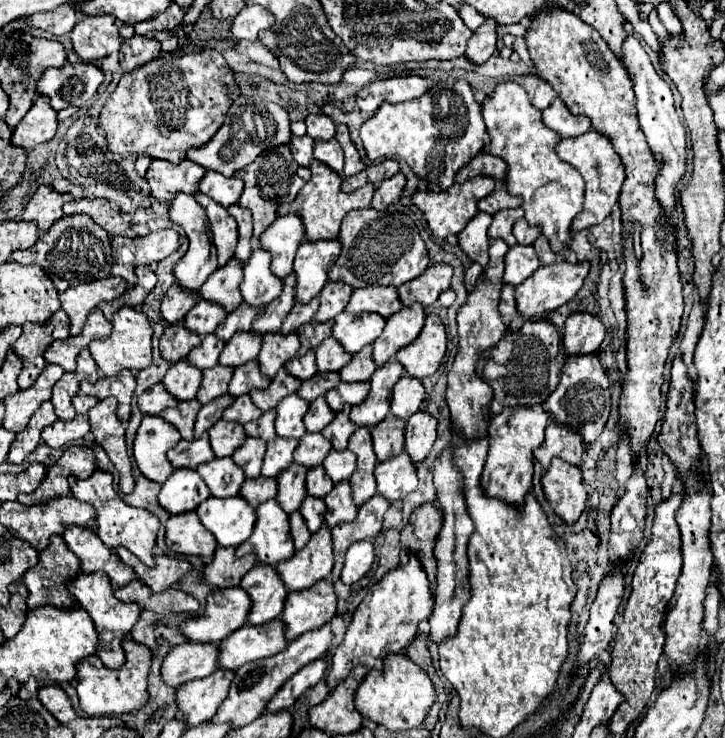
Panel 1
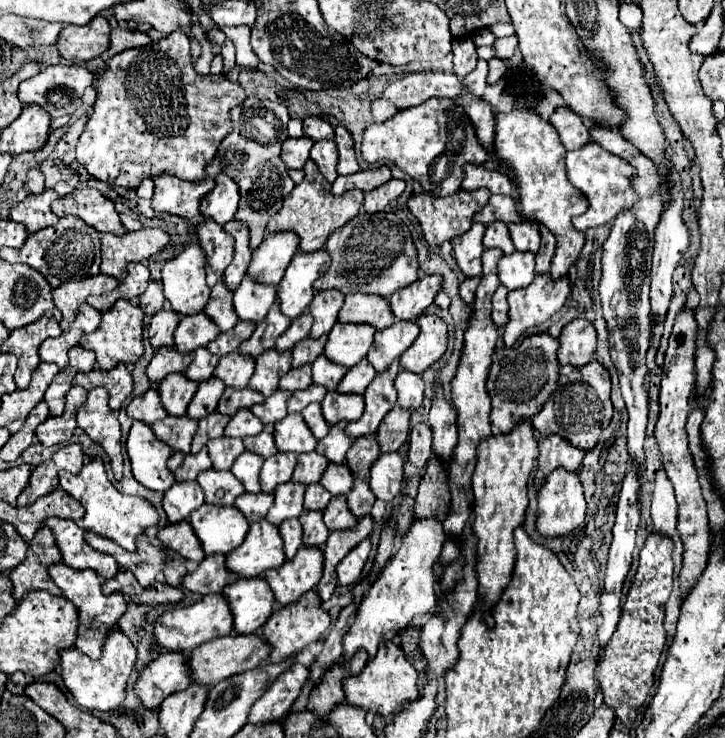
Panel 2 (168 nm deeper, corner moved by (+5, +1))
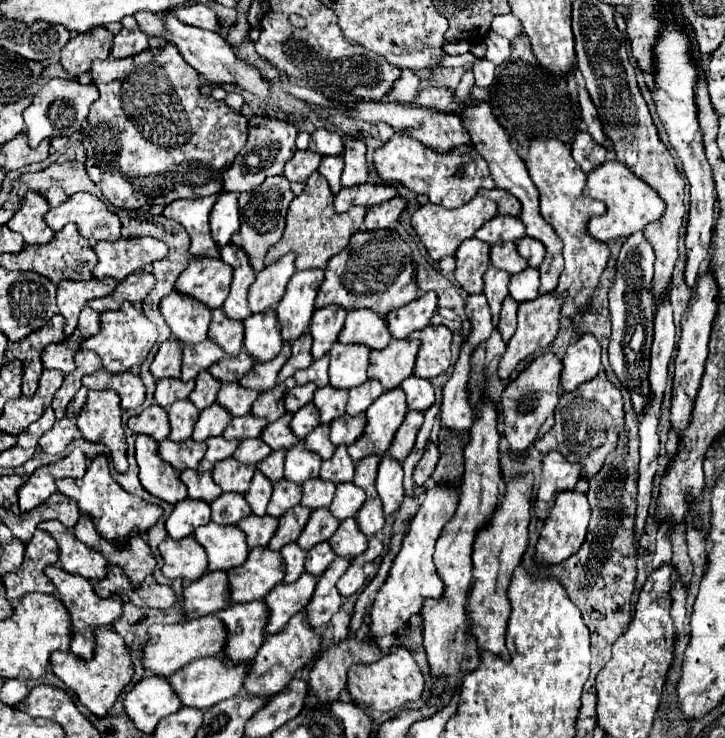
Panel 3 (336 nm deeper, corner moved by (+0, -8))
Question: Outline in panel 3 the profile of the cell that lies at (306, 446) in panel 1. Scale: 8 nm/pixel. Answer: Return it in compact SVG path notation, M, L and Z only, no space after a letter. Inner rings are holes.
M310 479L302 485L302 503L308 509L320 509L320 507L330 507L332 497L334 497L336 485L322 481L322 479Z

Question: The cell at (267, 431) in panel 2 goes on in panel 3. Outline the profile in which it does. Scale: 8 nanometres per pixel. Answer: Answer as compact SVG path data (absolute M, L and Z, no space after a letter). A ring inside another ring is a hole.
M284 449L272 451L272 455L268 455L268 459L264 459L264 463L258 465L258 469L268 479L272 479L272 483L278 483L280 479L284 479L284 457L286 457Z

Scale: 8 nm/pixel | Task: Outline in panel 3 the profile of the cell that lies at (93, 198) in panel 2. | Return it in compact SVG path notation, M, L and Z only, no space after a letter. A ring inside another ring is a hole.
M74 193L60 207L50 209L44 215L52 231L60 231L66 223L74 223L82 237L94 241L118 241L120 219L108 207L90 193Z

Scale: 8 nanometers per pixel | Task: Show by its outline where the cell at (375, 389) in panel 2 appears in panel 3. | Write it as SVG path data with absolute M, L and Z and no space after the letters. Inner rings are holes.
M392 389L392 391L382 393L380 399L376 399L366 411L368 425L362 437L354 445L348 447L352 461L360 461L368 455L382 457L392 445L394 433L402 425L406 413L408 413L408 407L406 407L402 389Z

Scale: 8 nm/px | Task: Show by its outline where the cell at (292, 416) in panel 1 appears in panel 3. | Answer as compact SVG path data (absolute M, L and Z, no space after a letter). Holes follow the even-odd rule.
M300 441L292 449L286 451L286 471L284 477L296 485L302 485L308 479L316 479L320 471L320 455L308 451Z

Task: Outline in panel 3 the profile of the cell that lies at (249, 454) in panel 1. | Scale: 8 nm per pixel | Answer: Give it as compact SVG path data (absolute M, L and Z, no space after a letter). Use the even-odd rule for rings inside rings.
M256 471L252 477L252 483L250 483L250 489L246 493L246 501L252 507L254 515L266 515L266 505L270 501L270 495L272 495L270 479L266 475L262 475L260 471Z

